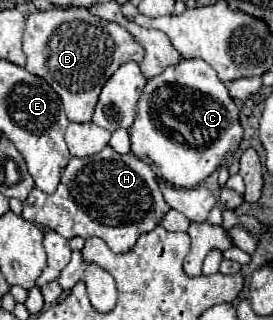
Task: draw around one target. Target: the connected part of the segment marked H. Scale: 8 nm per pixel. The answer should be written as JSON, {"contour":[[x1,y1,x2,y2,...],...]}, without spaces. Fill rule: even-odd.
{"contour":[[106,146,102,152,98,152,94,156,70,158,70,162,66,164,66,168,62,172,58,190,54,194,44,194,42,190,34,188,30,192,30,196,24,200,22,218,42,226,44,230,54,230,68,240,74,236,82,236,82,238,98,236,108,244,108,248,112,252,124,254,124,252,132,252,140,234,152,232,152,228,156,228,156,224,162,222,162,218,166,216,168,210,170,210,170,206,162,198,162,192,156,184,154,170,134,154,118,154,110,146]]}

